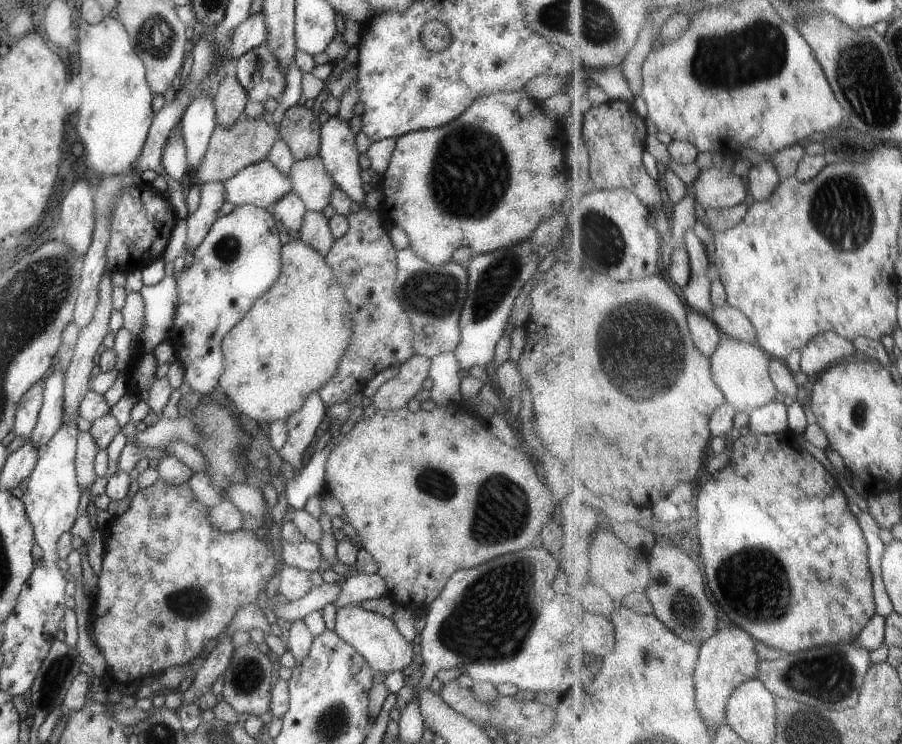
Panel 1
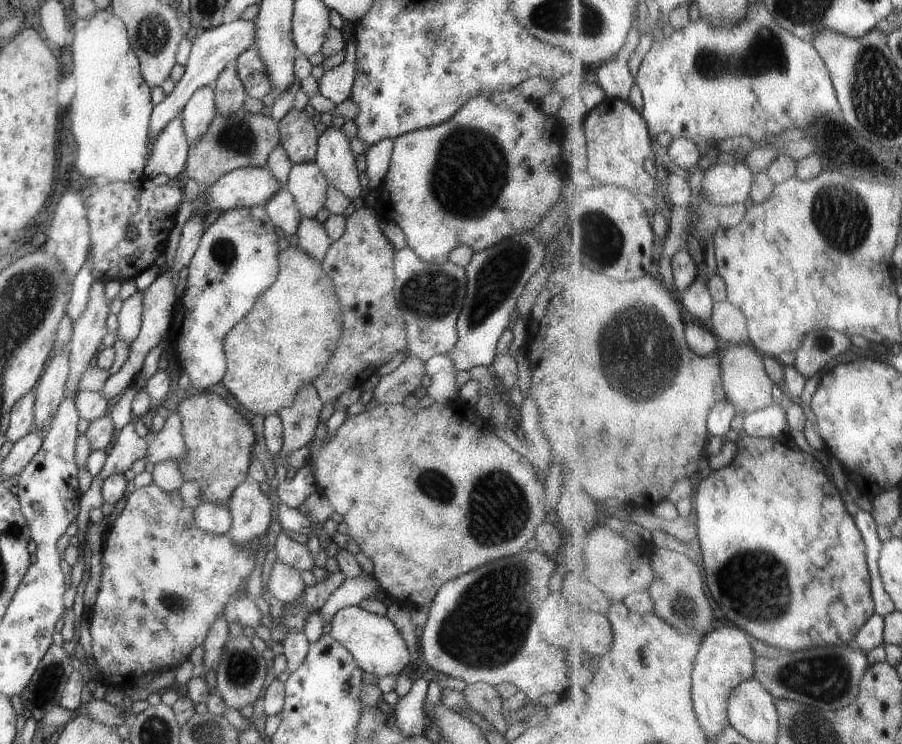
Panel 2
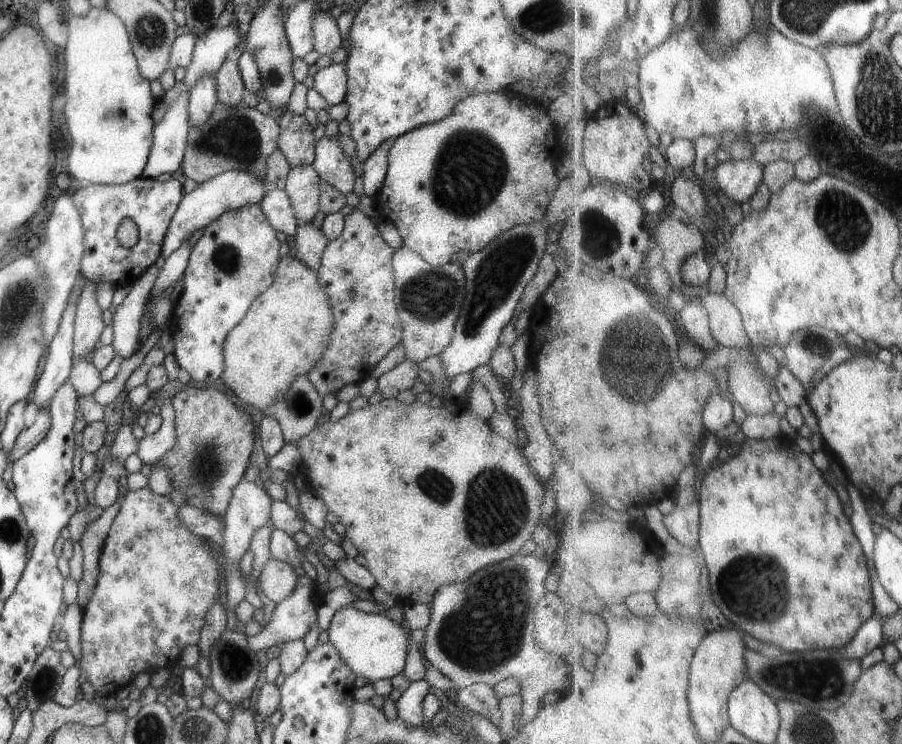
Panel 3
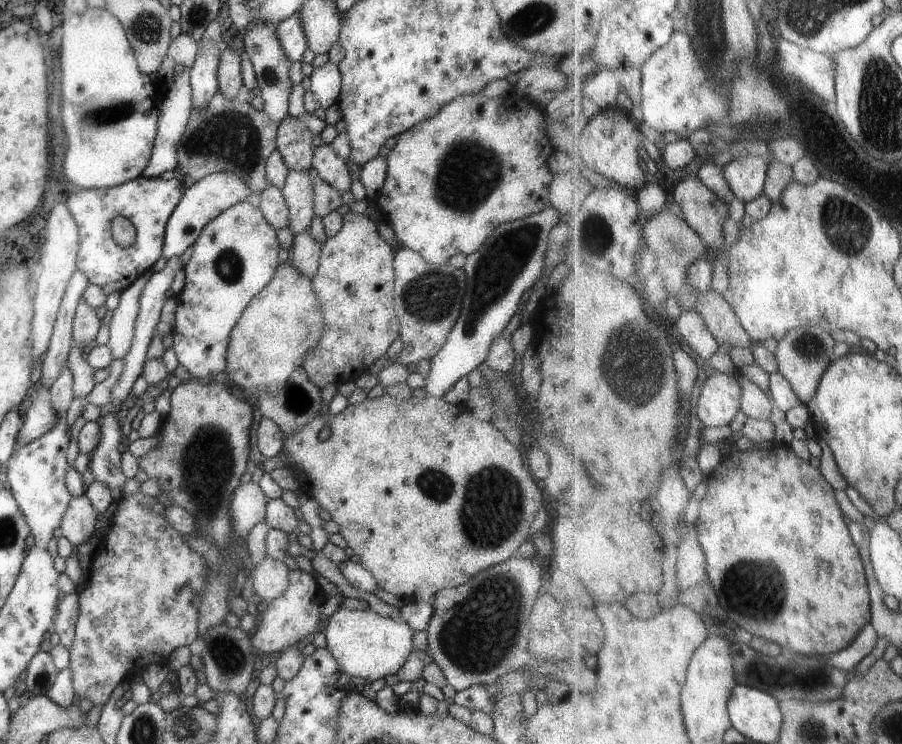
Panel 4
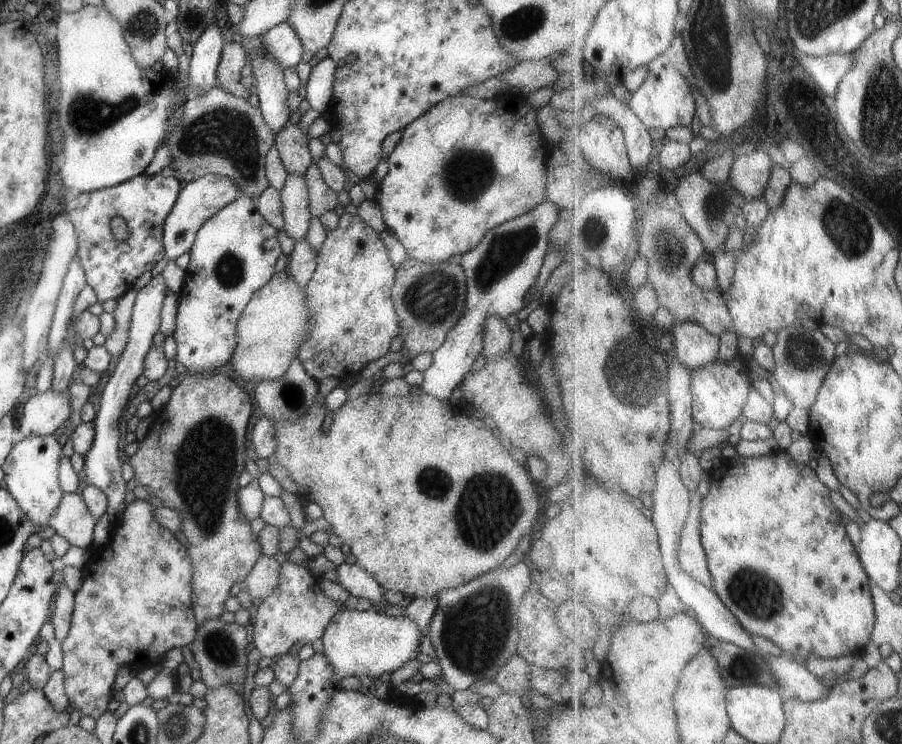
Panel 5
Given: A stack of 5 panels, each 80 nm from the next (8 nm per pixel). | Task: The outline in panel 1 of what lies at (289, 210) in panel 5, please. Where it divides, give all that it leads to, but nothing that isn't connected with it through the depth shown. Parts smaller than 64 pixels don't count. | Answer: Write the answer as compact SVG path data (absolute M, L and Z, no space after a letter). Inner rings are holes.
M319 155L295 161L289 169L288 177L291 192L303 201L307 211L321 211L327 206L335 184L324 169Z

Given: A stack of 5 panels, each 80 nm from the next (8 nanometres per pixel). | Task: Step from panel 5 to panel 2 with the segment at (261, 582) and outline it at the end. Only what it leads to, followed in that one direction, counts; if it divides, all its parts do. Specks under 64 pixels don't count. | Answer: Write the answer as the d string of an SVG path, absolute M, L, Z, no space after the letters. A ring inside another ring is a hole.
M279 560L275 562L271 572L269 572L267 583L270 601L279 600L287 605L299 597L304 592L305 587L296 568L283 564Z

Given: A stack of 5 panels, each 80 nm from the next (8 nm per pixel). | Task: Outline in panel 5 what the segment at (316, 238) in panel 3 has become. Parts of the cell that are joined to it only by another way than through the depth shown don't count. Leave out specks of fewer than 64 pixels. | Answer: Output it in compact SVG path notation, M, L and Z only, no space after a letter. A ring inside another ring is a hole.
M304 238L296 240L292 251L287 255L285 270L300 287L305 287L311 278L317 255L318 252Z

